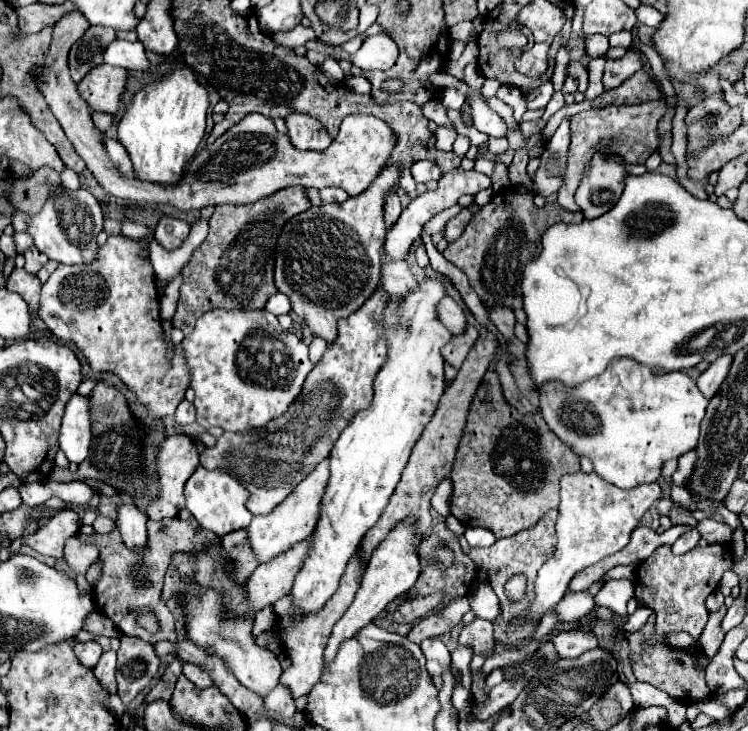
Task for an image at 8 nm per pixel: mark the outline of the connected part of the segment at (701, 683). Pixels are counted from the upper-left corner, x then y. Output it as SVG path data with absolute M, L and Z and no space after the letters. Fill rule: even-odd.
M655 613L649 615L649 619L636 635L627 635L629 647L631 647L631 659L633 659L633 673L637 681L651 683L657 689L667 691L671 697L681 699L683 703L691 705L697 703L699 699L707 699L711 695L711 689L705 679L705 667L709 665L711 657L707 657L701 649L695 651L679 651L679 649L669 649L665 643L659 643L660 637L653 635L653 623L655 623ZM651 643L651 649L643 651L641 645Z

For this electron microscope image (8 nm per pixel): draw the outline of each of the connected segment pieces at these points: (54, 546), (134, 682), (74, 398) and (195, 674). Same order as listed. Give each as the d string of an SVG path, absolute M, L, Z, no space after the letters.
M63 509L55 513L45 525L41 525L33 535L23 539L25 545L33 547L41 555L51 555L63 559L65 541L79 533L79 515L73 509Z
M119 635L121 647L117 651L117 683L119 697L125 705L129 705L139 693L147 691L149 685L159 675L161 659L155 653L153 643L143 641L139 637Z
M73 393L65 405L59 447L73 463L83 463L91 447L91 399Z
M182 661L182 673L200 689L214 685L207 671L195 664Z

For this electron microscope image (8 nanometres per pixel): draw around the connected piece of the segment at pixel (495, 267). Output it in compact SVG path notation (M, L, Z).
M503 189L491 199L489 205L481 207L481 213L471 219L463 235L453 241L443 251L443 255L469 277L471 287L475 289L487 311L491 311L491 307L515 309L521 307L521 277L525 265L529 263L529 259L525 259L525 243L539 241L543 229L559 221L581 223L583 219L583 213L563 211L563 207L559 207L557 203L537 207L531 193L521 195L515 189Z

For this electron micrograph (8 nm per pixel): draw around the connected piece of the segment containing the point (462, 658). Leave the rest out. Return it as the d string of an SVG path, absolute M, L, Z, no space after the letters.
M459 645L459 647L453 651L453 665L455 665L455 667L461 671L461 683L469 692L472 684L472 676L469 669L471 657L473 657L473 649L471 649L469 645Z

